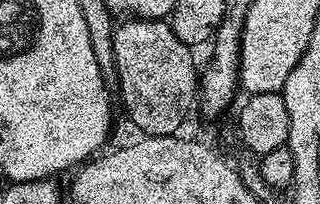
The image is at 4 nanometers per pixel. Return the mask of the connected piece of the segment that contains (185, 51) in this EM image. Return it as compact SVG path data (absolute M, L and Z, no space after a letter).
M125 19L113 31L115 89L121 92L125 113L133 125L147 137L171 137L182 132L181 124L194 108L199 84L199 61L193 58L194 50L179 35L175 35L172 24L165 19Z

